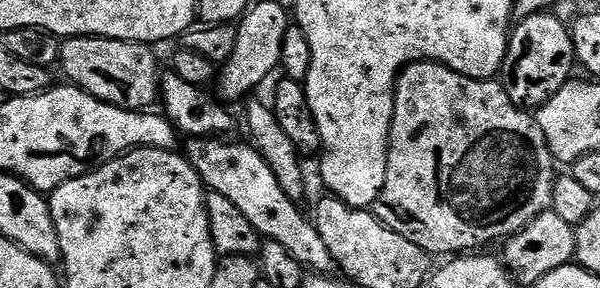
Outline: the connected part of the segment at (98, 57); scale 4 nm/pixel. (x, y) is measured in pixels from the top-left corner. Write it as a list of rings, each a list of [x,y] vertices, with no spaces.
[[[67,38],[62,42],[60,67],[69,81],[101,102],[119,106],[121,110],[146,112],[160,98],[158,58],[144,42],[111,38]]]

